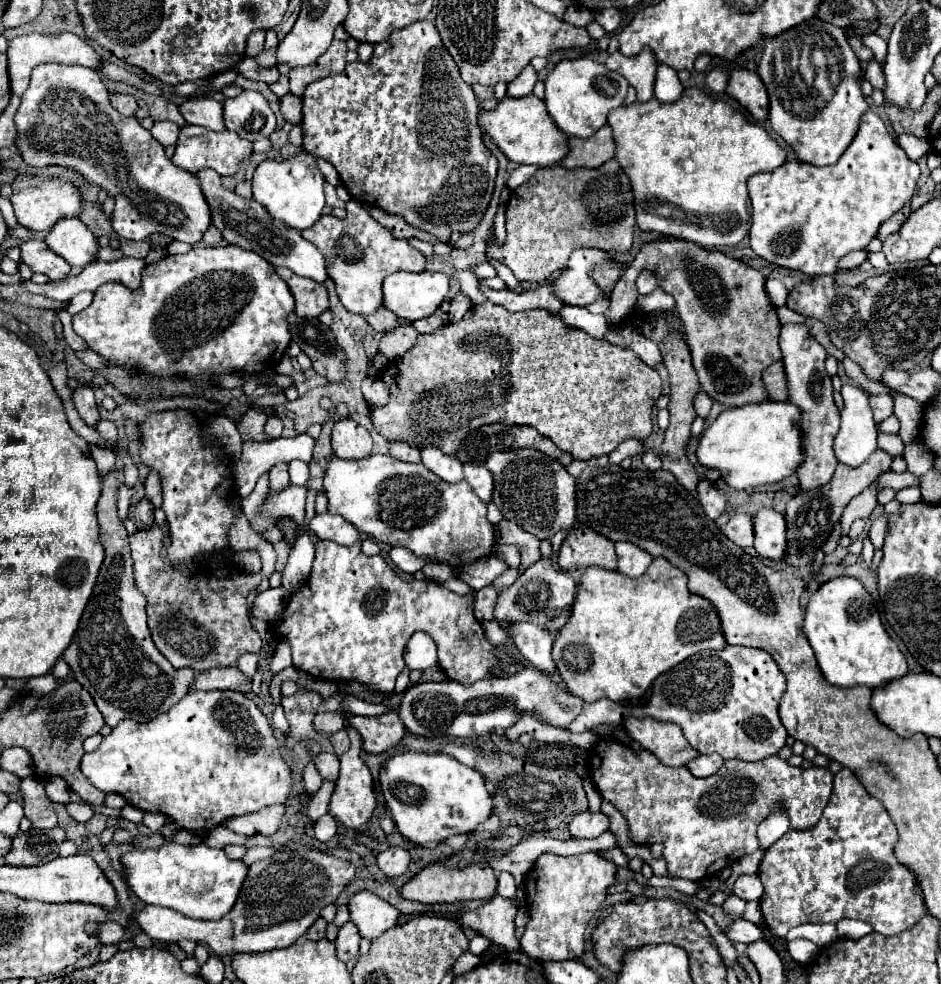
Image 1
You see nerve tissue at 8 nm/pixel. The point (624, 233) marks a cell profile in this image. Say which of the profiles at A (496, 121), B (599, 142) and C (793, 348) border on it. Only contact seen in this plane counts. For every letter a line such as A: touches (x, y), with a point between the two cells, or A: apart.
A: touches (549, 166)
B: touches (585, 167)
C: apart

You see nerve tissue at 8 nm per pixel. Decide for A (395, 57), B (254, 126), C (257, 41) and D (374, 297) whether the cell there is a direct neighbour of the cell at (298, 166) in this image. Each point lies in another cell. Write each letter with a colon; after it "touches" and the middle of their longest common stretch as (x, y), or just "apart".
A: touches (309, 153)
B: apart
C: apart
D: touches (312, 225)

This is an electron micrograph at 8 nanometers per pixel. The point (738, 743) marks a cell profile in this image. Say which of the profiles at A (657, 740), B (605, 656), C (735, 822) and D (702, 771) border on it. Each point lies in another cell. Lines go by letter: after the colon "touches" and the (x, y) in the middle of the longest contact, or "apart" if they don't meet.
A: touches (665, 721)
B: touches (683, 661)
C: touches (751, 761)
D: touches (713, 753)

